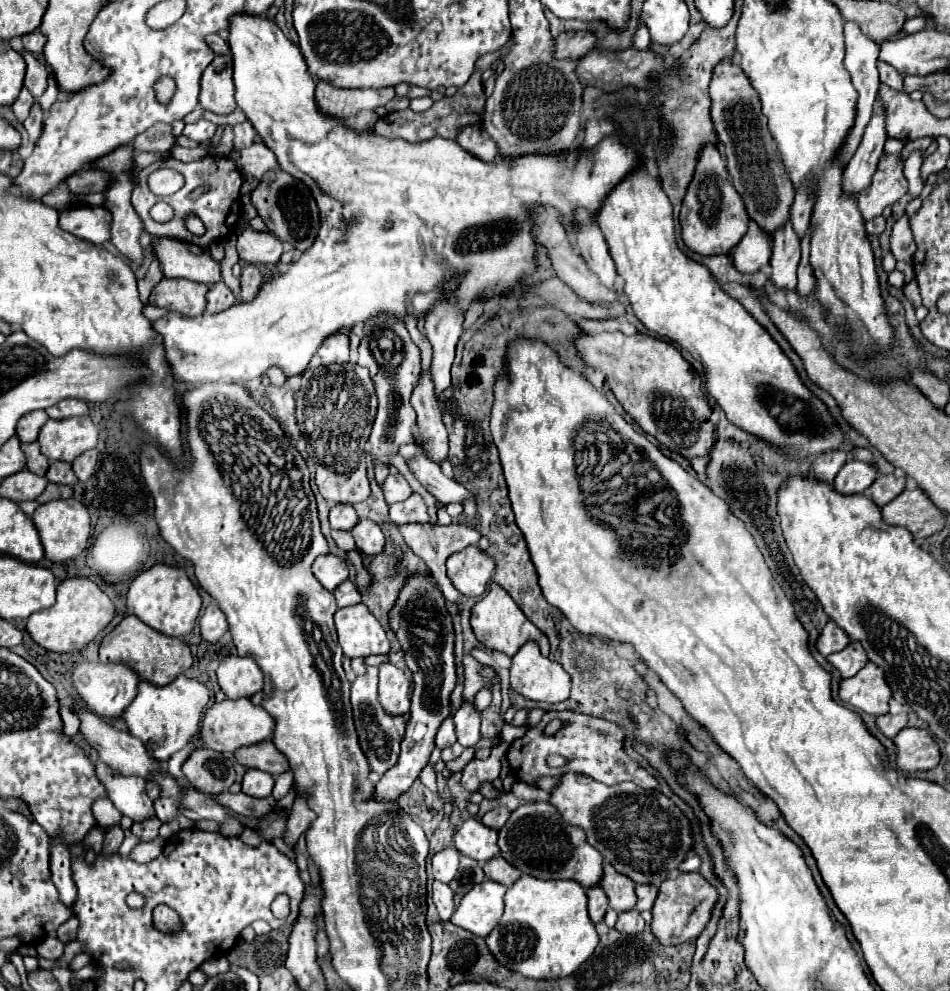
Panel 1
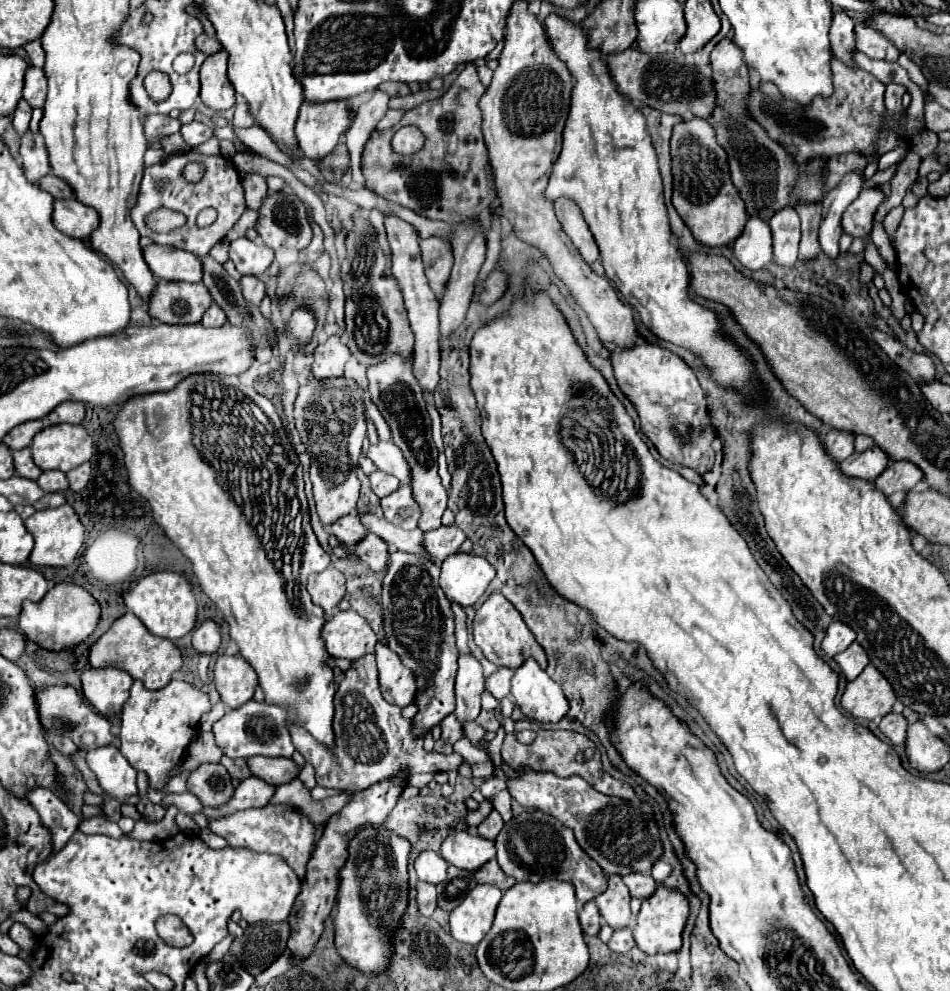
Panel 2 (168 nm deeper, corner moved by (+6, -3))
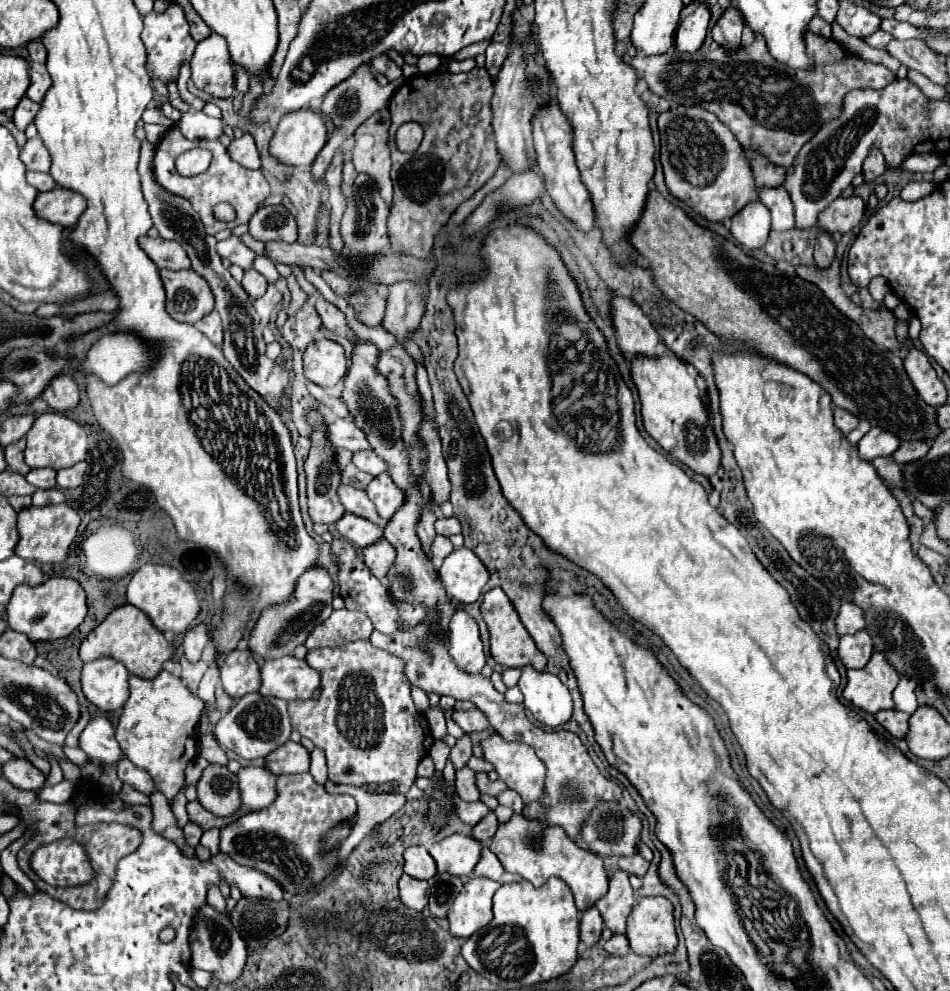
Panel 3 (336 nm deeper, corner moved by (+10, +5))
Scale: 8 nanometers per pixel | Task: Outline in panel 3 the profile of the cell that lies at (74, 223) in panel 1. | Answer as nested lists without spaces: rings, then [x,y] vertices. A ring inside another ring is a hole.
[[[56,187],[54,191],[40,193],[34,203],[34,209],[44,219],[50,219],[62,227],[74,227],[80,215],[86,211],[86,199],[80,193]]]

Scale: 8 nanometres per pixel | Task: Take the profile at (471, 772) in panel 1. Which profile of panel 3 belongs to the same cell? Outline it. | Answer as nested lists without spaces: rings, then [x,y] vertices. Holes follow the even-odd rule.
[[[354,641],[340,647],[312,649],[306,655],[310,667],[322,673],[322,695],[316,701],[290,701],[288,713],[292,717],[292,729],[302,737],[308,737],[314,747],[322,749],[328,763],[328,775],[334,783],[344,785],[364,785],[364,783],[386,783],[396,781],[396,793],[406,793],[416,775],[420,759],[432,747],[432,735],[428,721],[422,713],[416,711],[410,685],[402,675],[402,661],[386,655],[384,651],[372,647],[370,641]]]

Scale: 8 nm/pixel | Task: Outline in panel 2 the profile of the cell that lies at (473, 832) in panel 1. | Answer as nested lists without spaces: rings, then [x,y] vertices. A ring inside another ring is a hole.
[[[454,831],[446,837],[446,841],[440,847],[440,855],[446,859],[448,865],[454,865],[464,871],[476,871],[486,861],[496,857],[494,841],[482,839],[480,835],[474,835],[474,831]]]

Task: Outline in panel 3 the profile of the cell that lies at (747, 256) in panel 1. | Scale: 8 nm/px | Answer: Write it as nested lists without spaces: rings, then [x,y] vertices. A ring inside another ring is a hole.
[[[750,201],[732,217],[730,233],[744,249],[762,249],[770,235],[770,211],[760,201]]]

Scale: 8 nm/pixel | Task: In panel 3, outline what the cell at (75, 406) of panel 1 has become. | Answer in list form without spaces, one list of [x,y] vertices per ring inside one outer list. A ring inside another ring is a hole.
[[[62,375],[50,383],[50,387],[42,393],[42,399],[52,411],[72,411],[80,401],[78,385],[70,375]]]

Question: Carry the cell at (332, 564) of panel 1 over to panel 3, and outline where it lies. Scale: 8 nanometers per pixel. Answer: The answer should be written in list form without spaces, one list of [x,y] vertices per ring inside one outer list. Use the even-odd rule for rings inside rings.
[[[324,567],[308,569],[298,579],[294,603],[286,603],[286,607],[270,607],[270,611],[262,611],[258,623],[254,625],[254,631],[250,631],[248,635],[248,647],[264,659],[292,655],[294,649],[306,641],[310,631],[318,623],[324,623],[324,619],[332,613],[332,591],[334,591],[334,583]]]

